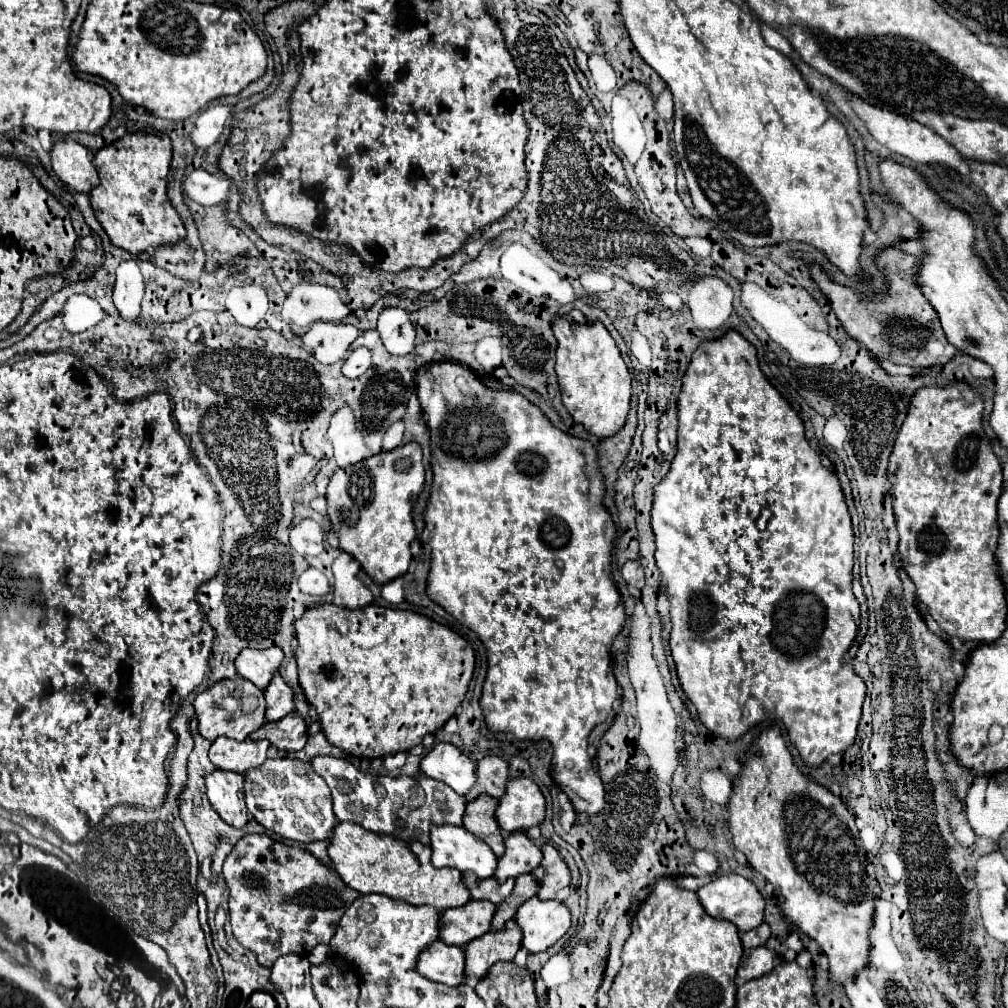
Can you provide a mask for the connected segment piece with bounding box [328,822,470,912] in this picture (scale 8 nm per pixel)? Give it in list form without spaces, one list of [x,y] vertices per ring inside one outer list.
[[[340,822],[336,826],[328,846],[334,870],[340,874],[344,884],[358,894],[384,894],[408,904],[428,904],[440,912],[466,904],[470,900],[470,892],[462,884],[462,874],[454,868],[434,868],[430,854],[430,846],[422,846],[420,842],[408,844],[388,834],[374,834],[350,822]]]

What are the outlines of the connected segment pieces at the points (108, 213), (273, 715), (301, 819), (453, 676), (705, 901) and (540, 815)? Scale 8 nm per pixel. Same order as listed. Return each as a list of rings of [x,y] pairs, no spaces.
[[[158,132],[128,134],[94,154],[92,162],[98,170],[100,186],[90,192],[90,204],[96,220],[102,224],[114,246],[124,248],[130,254],[142,254],[150,248],[174,246],[186,238],[184,222],[166,194],[170,160],[170,138]]]
[[[280,674],[272,678],[268,688],[264,690],[264,698],[266,698],[266,720],[270,722],[280,720],[282,716],[294,712],[294,692]]]
[[[274,758],[244,774],[246,806],[254,820],[266,830],[300,844],[328,840],[336,826],[332,810],[332,794],[326,782],[312,770],[308,762],[298,758]]]
[[[330,602],[308,608],[296,628],[298,680],[306,700],[316,708],[326,740],[346,754],[360,758],[380,758],[406,752],[422,738],[446,724],[456,706],[464,700],[474,672],[474,650],[468,642],[442,624],[410,612],[368,604],[358,610],[346,610]]]
[[[730,872],[730,874],[716,874],[716,876],[712,876],[712,882],[702,886],[696,894],[698,894],[704,910],[710,916],[736,924],[740,934],[746,932],[746,930],[752,930],[754,926],[760,926],[764,922],[764,898],[758,892],[756,884],[746,880],[744,876],[738,876],[734,872]]]
[[[510,778],[506,794],[500,798],[496,820],[502,830],[516,832],[538,826],[544,820],[546,800],[540,788],[530,778]]]

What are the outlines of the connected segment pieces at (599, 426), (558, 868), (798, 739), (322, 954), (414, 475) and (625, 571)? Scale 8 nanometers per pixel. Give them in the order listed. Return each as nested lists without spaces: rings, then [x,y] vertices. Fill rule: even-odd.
[[[556,316],[552,332],[558,340],[556,374],[566,410],[588,432],[600,438],[616,434],[624,426],[630,406],[630,372],[614,338],[600,320],[578,324],[568,316]]]
[[[550,844],[542,846],[542,854],[544,860],[540,864],[544,876],[540,880],[540,890],[538,890],[538,898],[540,900],[552,900],[556,898],[558,890],[566,888],[570,884],[570,872],[566,868],[566,862],[562,860],[562,856],[558,854],[558,850]]]
[[[734,330],[724,334],[720,340],[700,344],[692,354],[692,362],[682,378],[682,392],[678,396],[678,452],[672,460],[668,476],[654,490],[652,530],[656,538],[656,566],[662,574],[662,586],[666,588],[666,596],[670,602],[670,652],[676,664],[680,686],[684,688],[690,702],[698,708],[698,718],[702,720],[702,724],[716,738],[736,742],[752,726],[764,720],[782,722],[790,734],[790,742],[796,744],[800,758],[808,766],[820,766],[822,762],[826,762],[828,754],[846,752],[854,744],[858,720],[862,716],[862,702],[866,696],[866,686],[862,678],[854,674],[848,654],[848,648],[858,634],[858,626],[852,616],[854,608],[858,608],[858,602],[852,594],[854,534],[850,514],[838,478],[822,466],[820,454],[810,448],[800,416],[762,374],[756,358],[756,348]],[[762,508],[772,510],[772,518],[764,532],[756,528],[756,518],[760,516]]]
[[[319,944],[316,948],[314,948],[314,950],[310,951],[307,958],[311,964],[318,965],[328,959],[328,951],[328,945]]]
[[[418,442],[400,444],[394,450],[384,450],[358,464],[338,468],[330,478],[326,492],[328,516],[334,524],[334,516],[342,514],[336,530],[340,550],[352,554],[378,584],[404,576],[410,566],[410,542],[416,538],[412,508],[424,490],[424,482],[426,472]]]
[[[628,560],[628,562],[622,566],[622,576],[624,576],[624,580],[626,580],[630,586],[634,586],[634,588],[638,588],[638,590],[644,588],[644,570],[642,570],[642,566],[640,566],[638,560]]]

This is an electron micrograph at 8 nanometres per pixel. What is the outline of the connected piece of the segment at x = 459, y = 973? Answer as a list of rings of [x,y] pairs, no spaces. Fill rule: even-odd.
[[[440,940],[432,942],[420,952],[416,972],[446,986],[458,986],[464,982],[464,948],[448,946]]]

